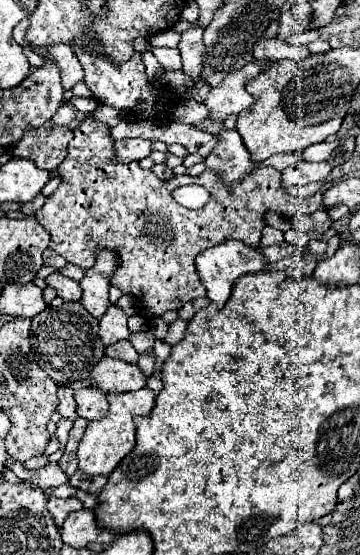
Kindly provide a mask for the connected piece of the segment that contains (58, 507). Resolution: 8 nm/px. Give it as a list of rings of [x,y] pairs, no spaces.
[[[48,498],[48,512],[52,514],[52,518],[54,518],[54,524],[58,526],[58,528],[62,528],[62,524],[64,524],[64,520],[72,514],[72,512],[76,512],[76,510],[80,510],[82,508],[82,502],[78,500],[78,498],[66,498],[66,500],[62,500],[62,498]]]

